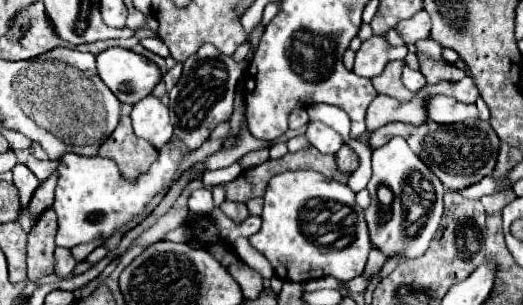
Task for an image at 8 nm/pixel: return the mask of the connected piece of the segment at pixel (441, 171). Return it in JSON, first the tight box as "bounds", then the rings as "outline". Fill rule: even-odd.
{"bounds":[369,119,501,191],"outline":[[[427,119],[419,127],[405,125],[405,123],[389,123],[389,125],[373,131],[369,143],[373,145],[373,149],[377,149],[377,147],[389,143],[389,139],[395,135],[403,137],[409,143],[409,147],[417,153],[417,157],[421,157],[421,161],[425,161],[425,165],[429,165],[429,169],[439,177],[443,187],[449,191],[461,191],[469,185],[475,185],[483,177],[491,175],[491,171],[495,169],[499,145],[501,145],[501,141],[499,141],[497,133],[493,133],[491,125],[481,119],[463,121],[457,125],[441,125],[441,123]]]}

